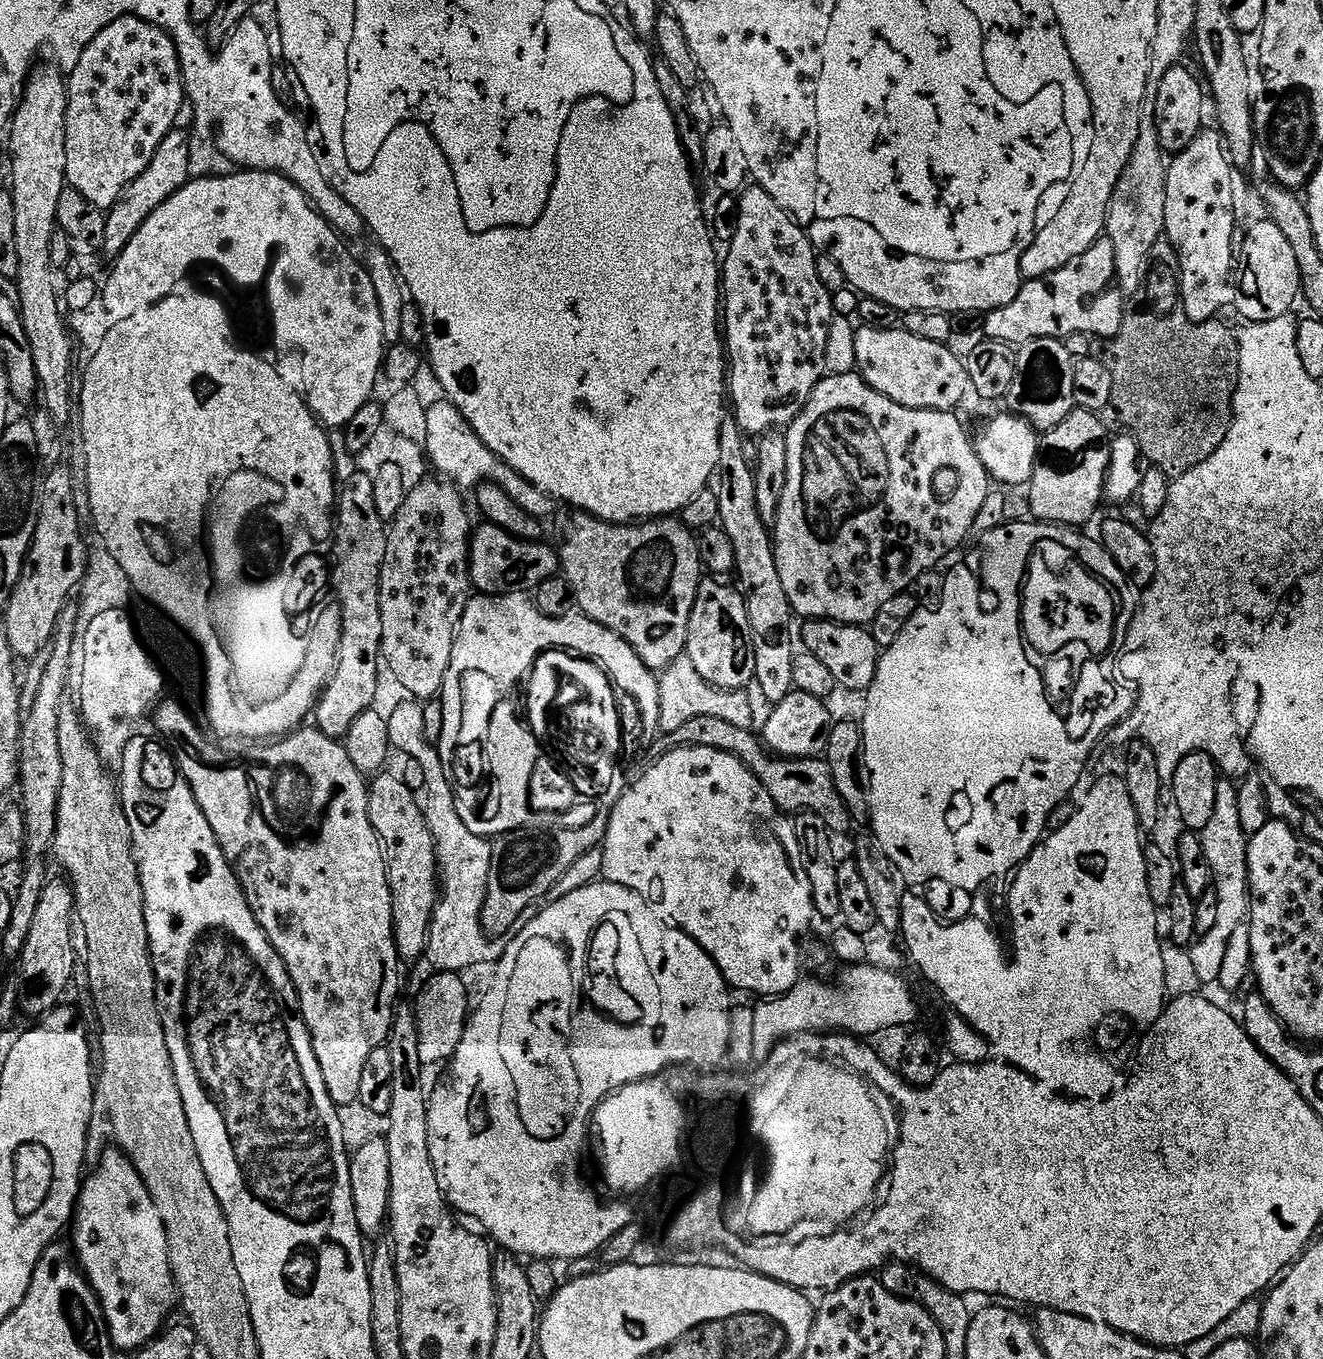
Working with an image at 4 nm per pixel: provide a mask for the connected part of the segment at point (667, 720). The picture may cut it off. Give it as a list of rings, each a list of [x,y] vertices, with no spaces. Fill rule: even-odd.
[[[687,654],[679,656],[668,668],[658,676],[660,682],[660,727],[661,733],[673,732],[686,726],[694,718],[722,718],[722,722],[731,722],[734,726],[751,729],[752,704],[748,701],[748,692],[741,690],[731,692],[725,688],[715,688],[698,670],[694,670],[694,662],[690,662]]]

